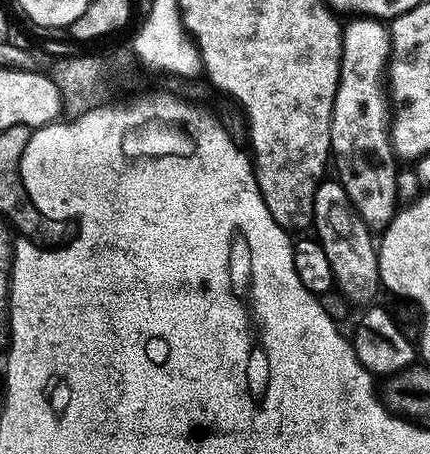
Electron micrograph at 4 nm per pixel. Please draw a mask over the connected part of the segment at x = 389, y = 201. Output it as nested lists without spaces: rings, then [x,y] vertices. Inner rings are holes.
[[[353,18],[344,25],[341,34],[341,69],[335,90],[331,114],[331,156],[337,160],[339,182],[347,190],[355,210],[370,229],[381,230],[393,219],[399,205],[396,198],[396,176],[399,169],[389,143],[391,110],[387,108],[387,90],[383,79],[389,60],[389,30],[382,21],[372,18]]]

